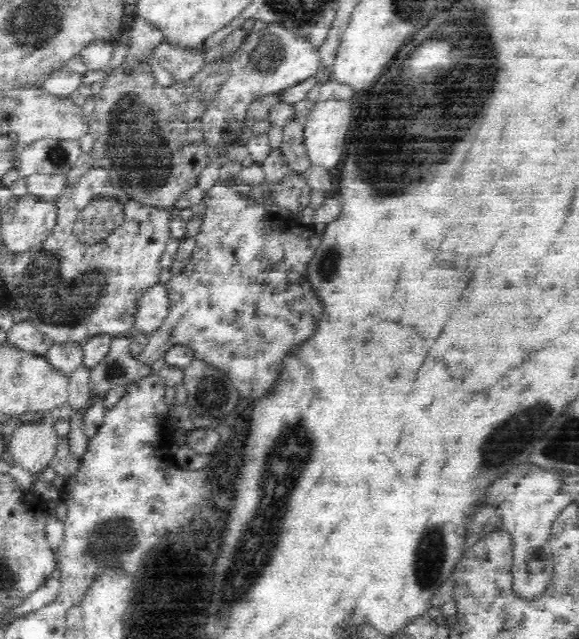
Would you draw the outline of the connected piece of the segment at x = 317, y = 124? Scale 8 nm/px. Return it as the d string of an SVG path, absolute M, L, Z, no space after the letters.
M326 99L316 101L307 111L302 123L302 142L309 162L321 164L325 169L333 168L343 155L345 136L352 119L353 103L349 99Z

